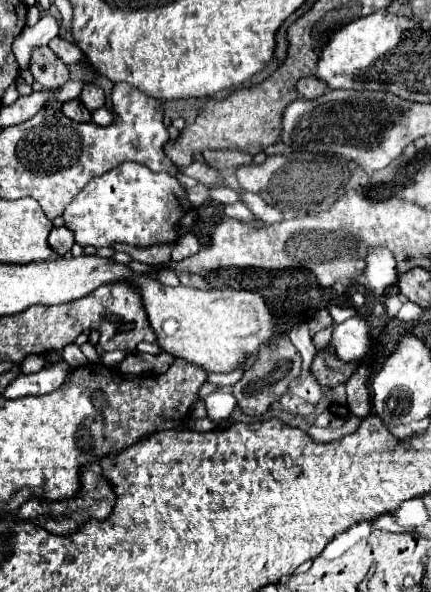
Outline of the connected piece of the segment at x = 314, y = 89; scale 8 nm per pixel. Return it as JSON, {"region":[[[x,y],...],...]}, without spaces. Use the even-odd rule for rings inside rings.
{"region":[[[313,75],[311,77],[303,77],[297,83],[297,91],[305,99],[315,99],[315,97],[319,97],[319,95],[323,95],[327,91],[327,83],[323,79],[317,79],[317,77],[313,79]]]}

